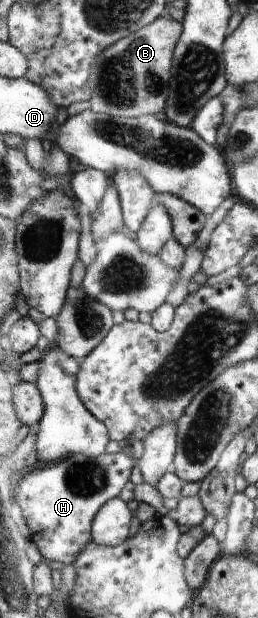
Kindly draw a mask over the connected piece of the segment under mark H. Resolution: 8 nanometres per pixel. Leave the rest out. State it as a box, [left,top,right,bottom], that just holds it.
[16,449,136,565]

